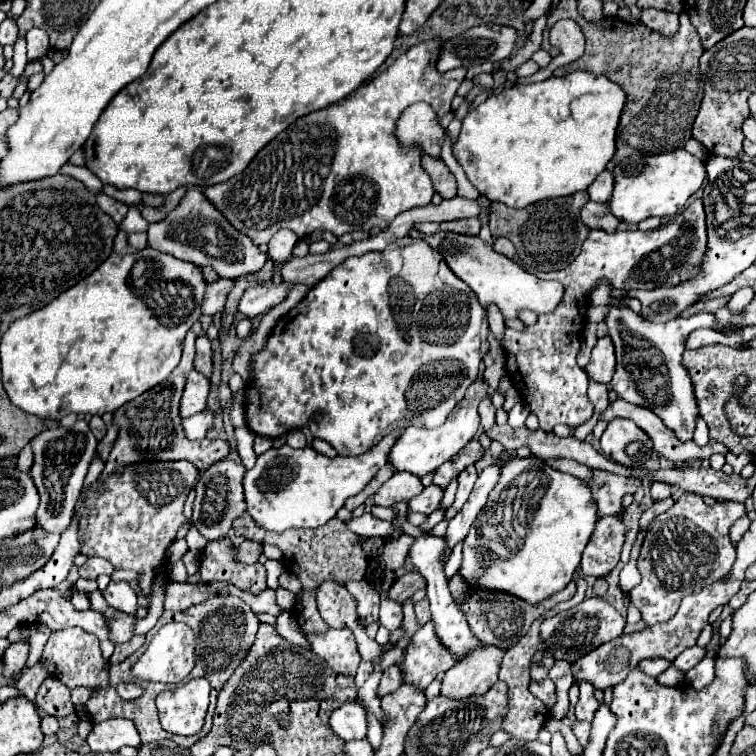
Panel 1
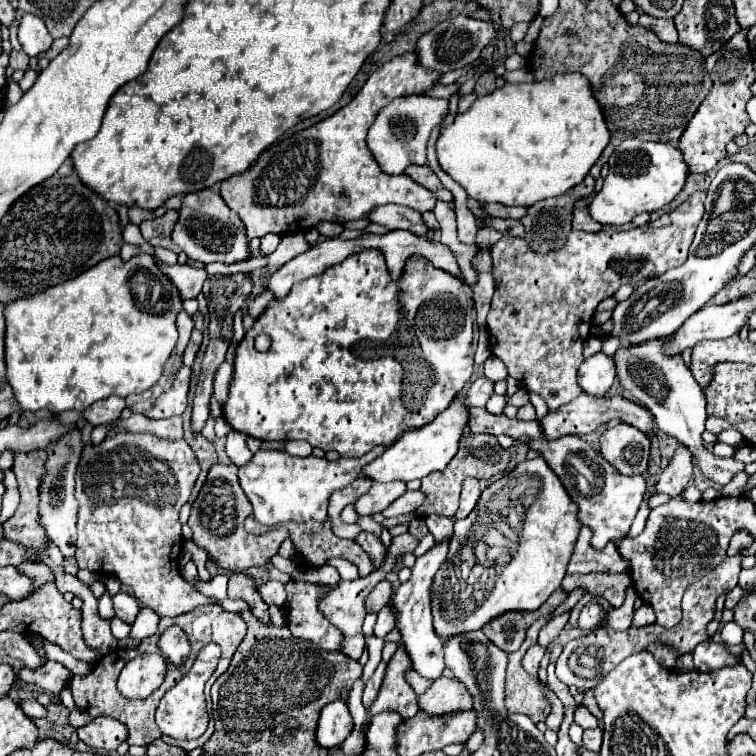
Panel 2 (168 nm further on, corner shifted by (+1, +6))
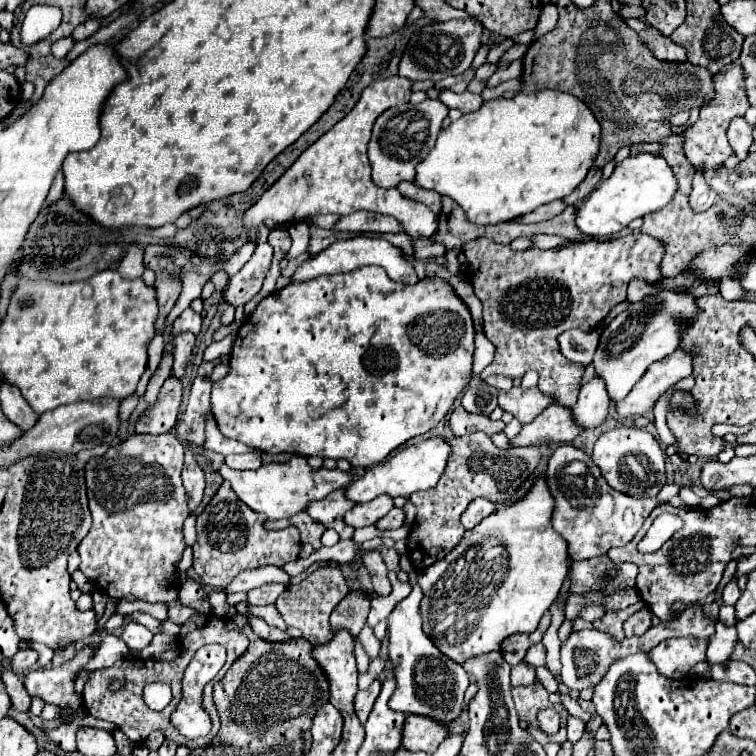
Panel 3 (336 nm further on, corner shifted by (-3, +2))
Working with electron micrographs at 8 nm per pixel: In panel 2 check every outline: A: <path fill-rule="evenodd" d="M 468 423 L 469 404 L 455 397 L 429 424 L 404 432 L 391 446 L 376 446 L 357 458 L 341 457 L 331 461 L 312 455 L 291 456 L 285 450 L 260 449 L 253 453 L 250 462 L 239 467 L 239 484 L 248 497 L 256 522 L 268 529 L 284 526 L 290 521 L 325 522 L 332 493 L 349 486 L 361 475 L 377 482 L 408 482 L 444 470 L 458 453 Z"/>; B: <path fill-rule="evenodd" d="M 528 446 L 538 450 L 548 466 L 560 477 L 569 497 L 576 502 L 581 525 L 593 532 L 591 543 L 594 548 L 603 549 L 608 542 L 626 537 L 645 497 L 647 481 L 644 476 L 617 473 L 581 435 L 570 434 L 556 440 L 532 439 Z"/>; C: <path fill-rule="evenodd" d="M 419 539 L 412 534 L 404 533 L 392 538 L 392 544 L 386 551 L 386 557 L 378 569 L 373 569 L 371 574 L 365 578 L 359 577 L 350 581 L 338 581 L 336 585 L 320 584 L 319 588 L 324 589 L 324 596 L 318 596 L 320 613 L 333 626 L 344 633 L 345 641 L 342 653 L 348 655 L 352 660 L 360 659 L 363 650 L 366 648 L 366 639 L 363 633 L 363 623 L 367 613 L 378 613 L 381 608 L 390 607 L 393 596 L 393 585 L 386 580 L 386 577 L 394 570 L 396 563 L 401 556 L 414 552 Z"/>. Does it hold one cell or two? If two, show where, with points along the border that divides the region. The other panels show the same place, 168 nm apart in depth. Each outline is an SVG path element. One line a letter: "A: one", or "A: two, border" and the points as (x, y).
A: two, border (386, 447), (362, 469), (362, 474)
B: one
C: two, border (385, 579), (382, 579), (365, 597), (364, 607), (367, 612)

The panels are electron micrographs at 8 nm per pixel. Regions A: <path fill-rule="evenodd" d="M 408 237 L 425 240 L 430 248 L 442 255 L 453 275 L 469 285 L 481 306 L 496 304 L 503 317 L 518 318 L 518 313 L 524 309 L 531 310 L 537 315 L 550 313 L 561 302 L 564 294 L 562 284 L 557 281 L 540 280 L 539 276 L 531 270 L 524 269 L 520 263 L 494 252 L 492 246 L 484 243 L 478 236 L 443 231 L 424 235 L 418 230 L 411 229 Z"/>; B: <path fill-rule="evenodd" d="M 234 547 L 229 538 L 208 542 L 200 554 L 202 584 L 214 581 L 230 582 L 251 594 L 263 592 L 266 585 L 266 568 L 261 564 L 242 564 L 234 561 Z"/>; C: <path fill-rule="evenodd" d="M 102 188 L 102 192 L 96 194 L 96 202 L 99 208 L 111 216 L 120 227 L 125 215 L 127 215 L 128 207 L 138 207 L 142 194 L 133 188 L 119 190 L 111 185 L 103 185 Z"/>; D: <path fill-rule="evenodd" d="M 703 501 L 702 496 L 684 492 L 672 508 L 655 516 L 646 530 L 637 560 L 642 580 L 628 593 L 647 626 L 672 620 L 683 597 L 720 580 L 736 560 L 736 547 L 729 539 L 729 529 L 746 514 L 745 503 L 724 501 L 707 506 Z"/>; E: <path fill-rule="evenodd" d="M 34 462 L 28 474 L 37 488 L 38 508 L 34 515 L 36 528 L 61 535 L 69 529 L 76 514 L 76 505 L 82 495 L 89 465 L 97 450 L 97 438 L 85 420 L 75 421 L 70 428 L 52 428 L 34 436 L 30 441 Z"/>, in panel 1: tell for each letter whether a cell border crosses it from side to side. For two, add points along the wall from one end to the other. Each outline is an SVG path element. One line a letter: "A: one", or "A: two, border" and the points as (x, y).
A: one
B: one
C: two, border (102, 192), (115, 199), (128, 206)
D: one
E: one

